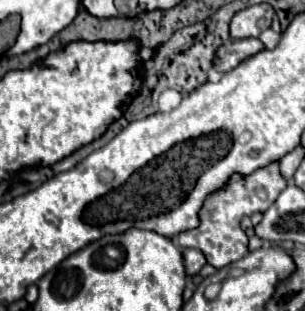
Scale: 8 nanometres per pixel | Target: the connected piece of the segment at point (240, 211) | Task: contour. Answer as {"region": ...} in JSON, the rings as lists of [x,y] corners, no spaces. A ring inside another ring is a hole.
{"region":[[[271,163],[271,165],[263,167],[263,169],[257,169],[253,175],[249,175],[245,179],[243,177],[235,177],[233,183],[229,181],[229,185],[223,191],[213,193],[205,201],[205,205],[203,205],[203,209],[199,213],[201,225],[197,229],[179,233],[179,237],[177,237],[179,245],[181,247],[199,249],[205,255],[207,263],[213,265],[215,269],[221,269],[221,267],[225,267],[229,263],[239,261],[241,257],[245,257],[249,253],[249,249],[247,249],[247,241],[249,239],[247,239],[245,231],[241,229],[239,219],[243,215],[265,213],[285,187],[287,187],[287,183],[285,183],[285,179],[279,173],[279,165],[277,163]]]}

